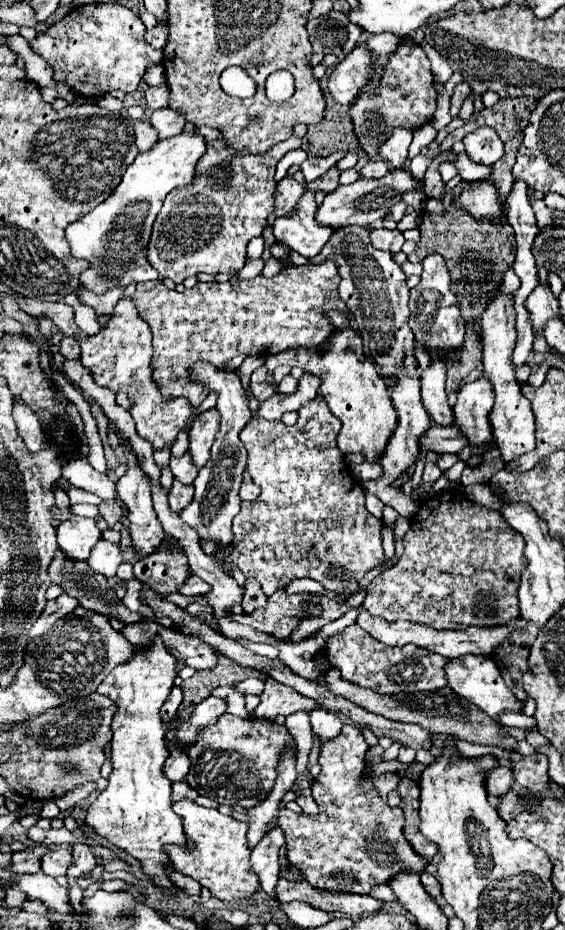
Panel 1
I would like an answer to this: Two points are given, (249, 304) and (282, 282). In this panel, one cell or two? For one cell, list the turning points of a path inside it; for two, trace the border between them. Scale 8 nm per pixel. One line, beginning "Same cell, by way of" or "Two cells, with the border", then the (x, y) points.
Same cell, by way of (273, 306)

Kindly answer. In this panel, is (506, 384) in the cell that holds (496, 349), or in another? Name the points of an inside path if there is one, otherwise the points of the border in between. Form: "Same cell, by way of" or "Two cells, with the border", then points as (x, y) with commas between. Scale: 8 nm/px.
Same cell, by way of (504, 386)

